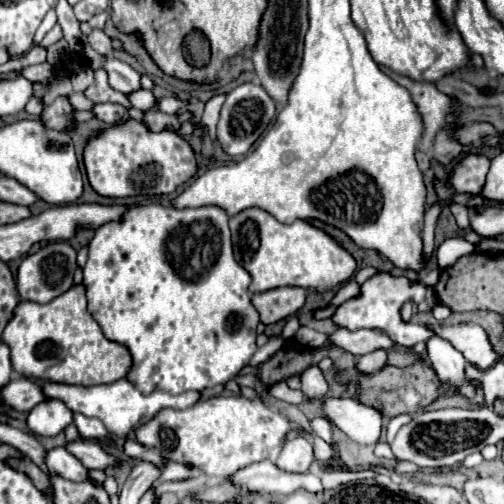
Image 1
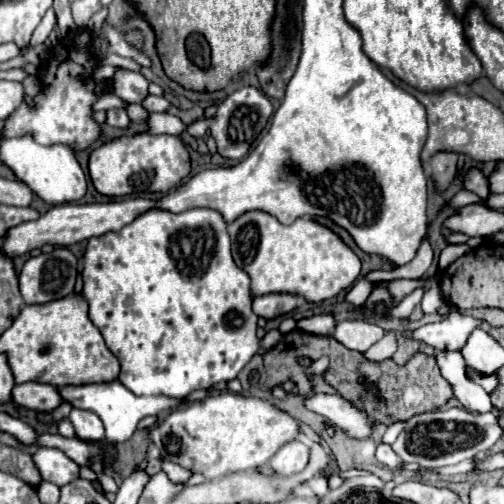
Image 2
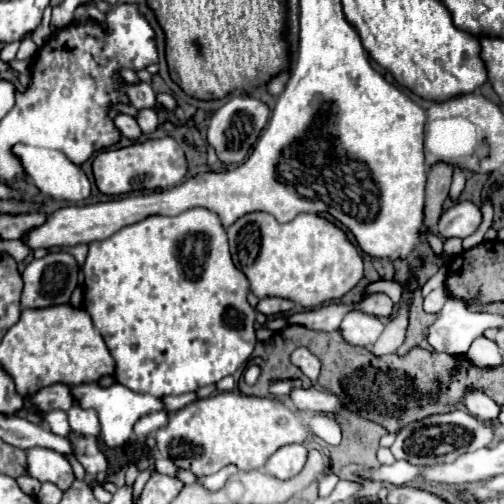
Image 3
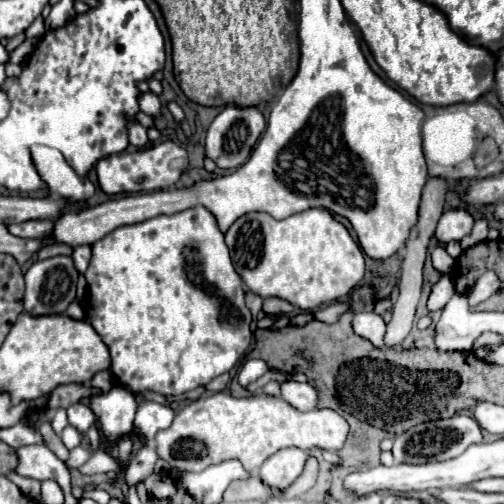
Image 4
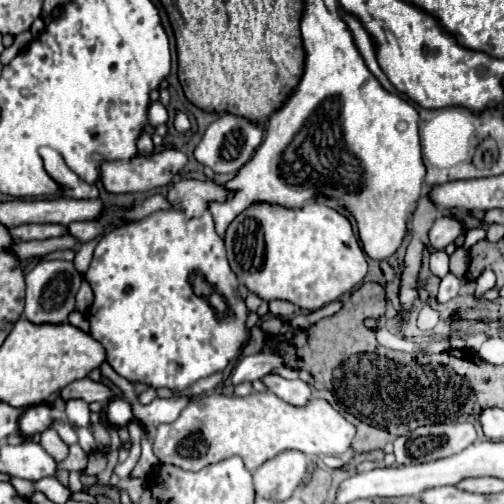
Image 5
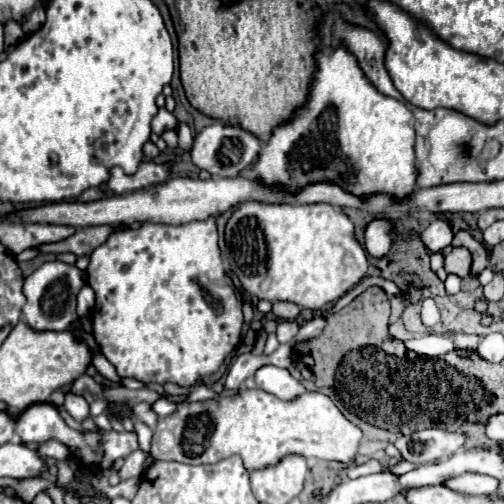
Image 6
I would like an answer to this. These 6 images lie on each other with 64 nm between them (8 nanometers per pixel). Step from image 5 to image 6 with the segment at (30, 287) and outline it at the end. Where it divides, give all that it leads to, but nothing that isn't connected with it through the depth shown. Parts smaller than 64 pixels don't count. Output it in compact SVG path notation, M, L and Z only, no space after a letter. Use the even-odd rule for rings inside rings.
M60 260L44 262L38 270L34 270L24 280L24 296L26 296L26 304L22 308L24 322L36 332L44 332L44 330L62 332L62 330L68 330L78 320L76 294L80 292L80 288L84 284L86 284L86 280L84 280L84 272L80 268L64 264Z

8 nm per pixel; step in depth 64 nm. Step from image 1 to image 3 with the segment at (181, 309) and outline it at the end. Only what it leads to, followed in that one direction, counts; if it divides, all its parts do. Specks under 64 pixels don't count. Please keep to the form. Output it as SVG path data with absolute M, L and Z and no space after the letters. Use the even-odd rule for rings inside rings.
M190 208L178 216L150 216L148 220L140 220L136 224L124 226L122 230L118 230L116 234L112 234L106 240L98 240L92 242L84 264L84 310L90 314L94 326L100 330L114 362L116 362L116 370L114 370L114 378L124 384L126 388L140 392L140 394L152 394L152 396L178 396L184 392L194 392L206 384L214 384L220 378L234 374L238 368L242 368L242 364L248 362L248 358L252 356L252 350L256 346L256 334L254 334L254 322L256 322L256 310L248 304L246 294L248 294L248 280L246 276L234 268L232 258L230 258L230 250L228 250L228 238L226 238L226 230L220 224L220 218L206 210L206 208Z

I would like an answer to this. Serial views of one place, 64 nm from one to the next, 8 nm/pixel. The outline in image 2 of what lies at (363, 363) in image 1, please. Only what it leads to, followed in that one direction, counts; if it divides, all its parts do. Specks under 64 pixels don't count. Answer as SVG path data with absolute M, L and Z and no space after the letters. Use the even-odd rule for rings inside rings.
M388 330L374 346L370 346L366 350L366 358L372 362L382 362L386 358L390 358L398 348L398 336L394 330Z

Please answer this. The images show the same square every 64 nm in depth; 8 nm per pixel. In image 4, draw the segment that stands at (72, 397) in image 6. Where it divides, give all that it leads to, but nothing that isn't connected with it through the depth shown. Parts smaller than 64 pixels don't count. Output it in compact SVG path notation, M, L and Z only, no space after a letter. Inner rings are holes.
M84 402L72 404L68 406L68 424L74 426L80 434L84 434L96 424L96 416Z

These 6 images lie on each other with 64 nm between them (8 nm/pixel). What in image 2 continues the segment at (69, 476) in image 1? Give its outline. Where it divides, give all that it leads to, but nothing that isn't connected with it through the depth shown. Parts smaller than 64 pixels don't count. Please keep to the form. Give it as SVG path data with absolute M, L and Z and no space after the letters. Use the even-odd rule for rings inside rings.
M38 448L32 454L32 460L40 472L40 478L54 482L56 486L64 486L66 482L78 478L78 464L56 448Z

